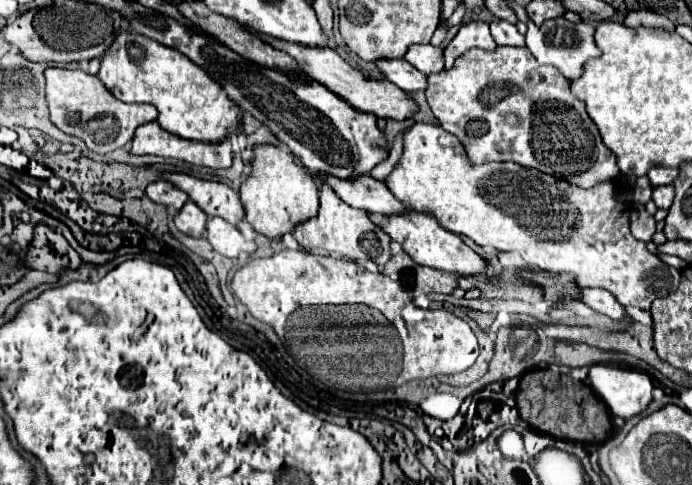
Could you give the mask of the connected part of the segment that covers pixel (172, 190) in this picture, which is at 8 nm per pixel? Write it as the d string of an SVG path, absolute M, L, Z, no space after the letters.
M156 181L156 183L150 183L148 189L146 189L146 195L154 201L154 203L160 203L160 205L166 205L166 207L174 207L174 209L182 209L184 203L188 201L188 195L184 191L180 191L178 187L174 187L170 181Z

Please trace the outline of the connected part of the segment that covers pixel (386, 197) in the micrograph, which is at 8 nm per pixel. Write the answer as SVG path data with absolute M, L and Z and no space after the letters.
M312 173L312 177L322 185L330 185L334 193L354 209L364 209L368 213L380 213L380 215L392 215L404 211L404 203L400 203L390 193L386 183L374 181L370 175L354 177L350 181L342 181L338 177L318 177L318 173Z

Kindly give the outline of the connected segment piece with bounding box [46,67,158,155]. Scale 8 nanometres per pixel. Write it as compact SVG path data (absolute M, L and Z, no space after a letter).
M60 67L46 69L46 103L50 109L50 121L60 131L82 139L90 151L100 155L118 147L126 147L140 125L156 121L158 117L158 111L152 105L132 105L118 101L98 77Z

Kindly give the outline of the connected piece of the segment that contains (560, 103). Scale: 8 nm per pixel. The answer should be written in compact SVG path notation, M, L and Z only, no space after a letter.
M498 47L496 51L470 49L456 57L452 69L428 77L428 105L440 127L456 135L472 163L514 161L524 167L540 169L562 181L570 181L582 189L590 189L602 181L612 181L620 175L614 153L604 145L598 127L588 117L584 101L572 95L570 81L560 77L552 65L538 65L526 47Z

